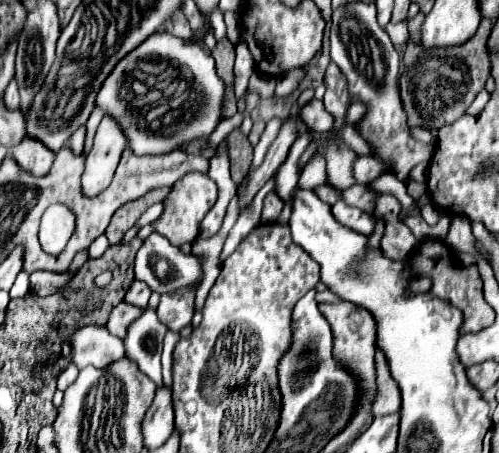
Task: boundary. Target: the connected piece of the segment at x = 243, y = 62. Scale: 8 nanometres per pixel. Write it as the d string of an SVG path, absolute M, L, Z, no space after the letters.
M237 43L237 59L235 59L235 97L237 97L237 101L245 95L247 83L249 83L249 77L253 71L255 71L255 65L253 65L247 45Z

